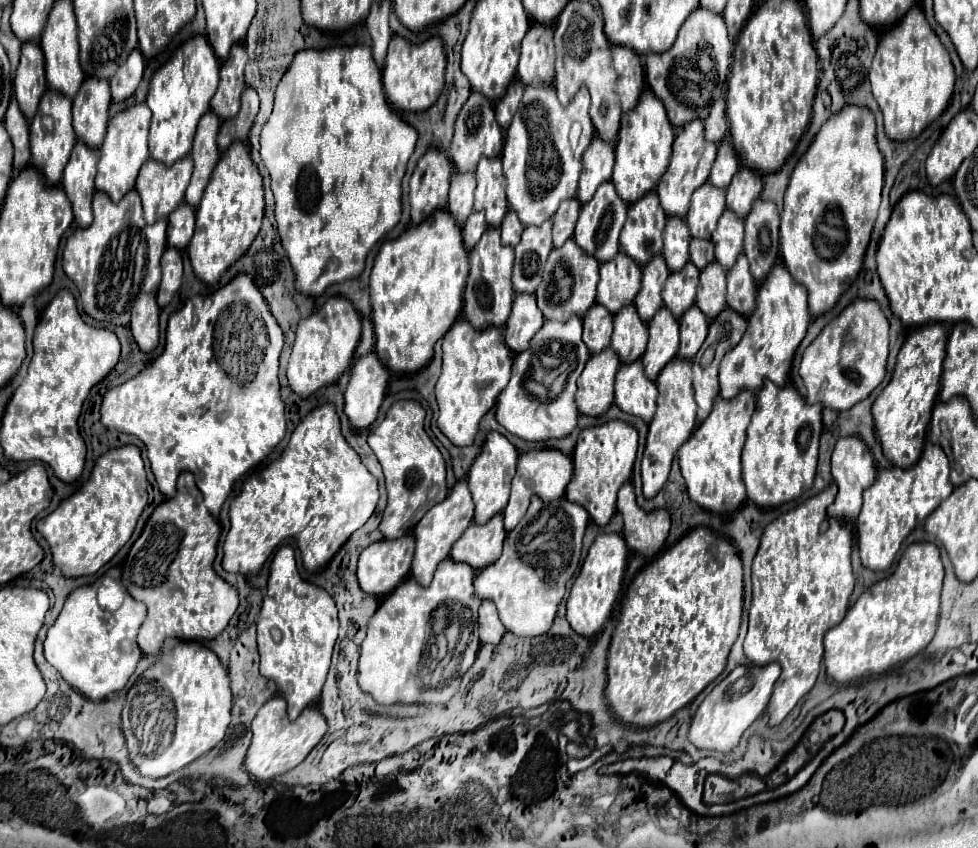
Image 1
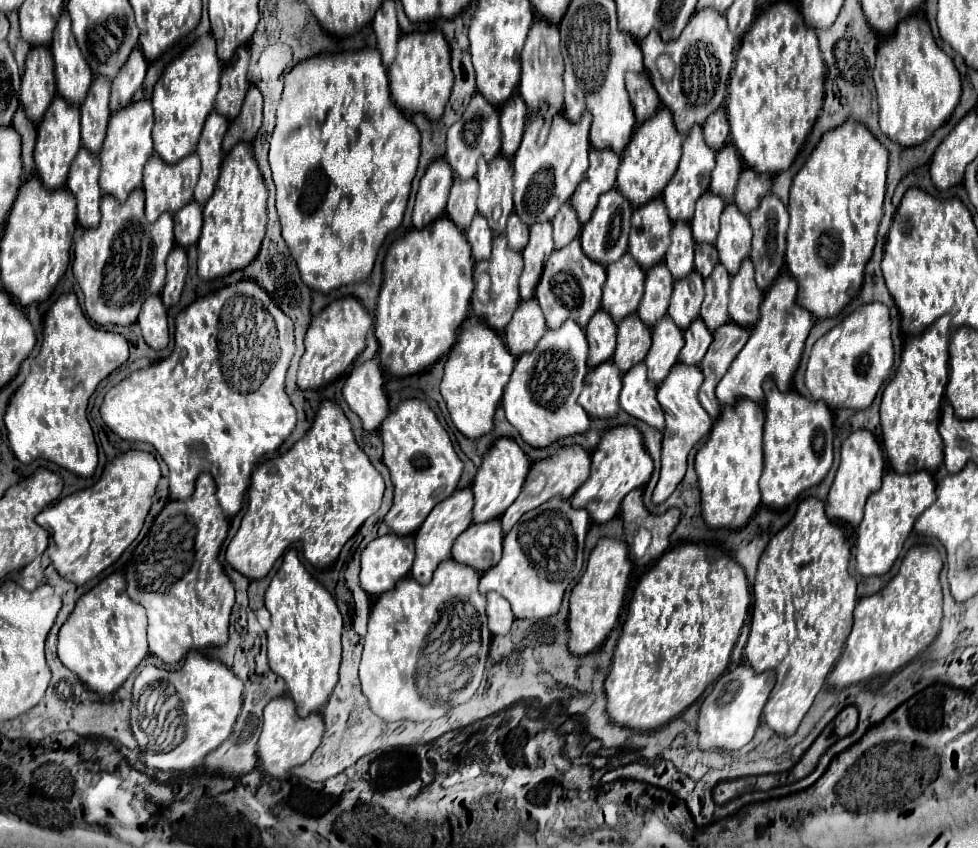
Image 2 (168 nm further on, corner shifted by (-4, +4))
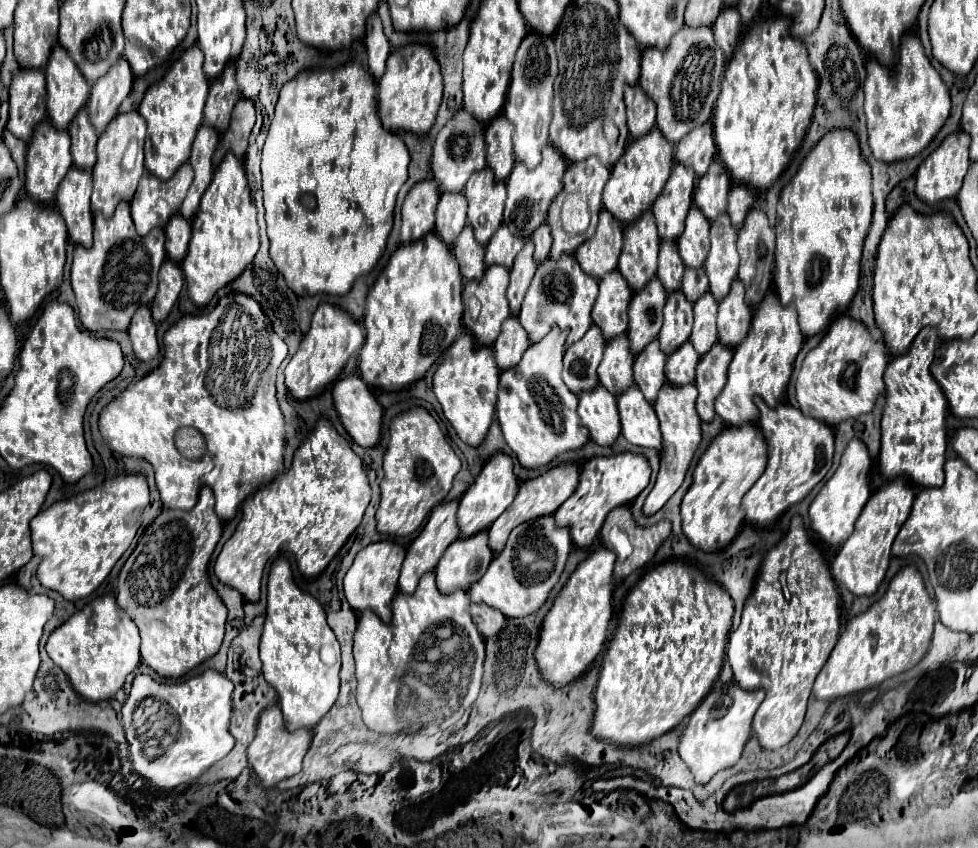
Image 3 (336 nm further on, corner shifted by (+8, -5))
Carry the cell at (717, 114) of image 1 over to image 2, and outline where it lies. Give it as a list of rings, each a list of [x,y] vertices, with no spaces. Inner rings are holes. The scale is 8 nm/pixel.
[[[724,107],[716,109],[716,113],[712,113],[712,117],[708,117],[708,121],[702,125],[702,129],[704,129],[704,141],[708,145],[712,145],[714,149],[722,149],[728,141],[726,109]]]

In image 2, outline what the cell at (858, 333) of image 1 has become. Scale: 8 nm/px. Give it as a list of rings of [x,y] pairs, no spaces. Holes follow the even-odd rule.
[[[868,303],[814,343],[806,365],[806,387],[814,399],[826,401],[832,409],[866,409],[874,401],[892,365],[894,349],[888,307],[884,303]]]

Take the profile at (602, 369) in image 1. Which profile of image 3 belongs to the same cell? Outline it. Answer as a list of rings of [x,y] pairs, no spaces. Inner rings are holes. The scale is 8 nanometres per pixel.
[[[596,386],[590,392],[582,392],[578,414],[588,426],[590,436],[600,446],[612,446],[620,436],[620,414],[616,414],[616,396],[604,386]]]

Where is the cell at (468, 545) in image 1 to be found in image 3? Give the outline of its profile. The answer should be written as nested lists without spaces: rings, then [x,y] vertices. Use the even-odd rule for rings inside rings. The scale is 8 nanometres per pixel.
[[[480,532],[472,538],[458,538],[448,546],[444,558],[436,566],[436,586],[442,594],[452,594],[454,590],[468,590],[486,572],[490,560],[494,558],[488,546],[488,534]]]

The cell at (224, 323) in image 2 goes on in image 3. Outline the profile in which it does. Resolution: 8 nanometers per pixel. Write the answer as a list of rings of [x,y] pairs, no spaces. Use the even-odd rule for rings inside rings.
[[[230,294],[230,296],[224,296],[220,298],[218,306],[208,312],[208,314],[202,314],[202,316],[184,316],[182,320],[178,320],[166,334],[164,334],[164,360],[162,364],[150,372],[148,376],[144,376],[142,380],[136,380],[132,382],[126,390],[122,390],[120,396],[116,396],[100,414],[100,432],[102,432],[102,438],[104,442],[118,454],[122,456],[136,456],[136,458],[144,458],[152,464],[154,472],[156,472],[156,484],[158,484],[158,490],[160,490],[160,496],[162,496],[162,504],[164,508],[182,508],[182,510],[192,510],[192,506],[196,506],[196,498],[200,494],[200,488],[202,486],[210,486],[214,490],[214,496],[216,496],[216,514],[220,520],[230,520],[234,518],[236,510],[240,508],[240,504],[254,492],[258,490],[260,486],[272,482],[284,468],[284,450],[286,450],[286,432],[284,432],[284,416],[280,412],[280,406],[278,406],[278,400],[276,400],[276,372],[278,372],[278,366],[282,364],[282,360],[286,358],[288,354],[288,346],[284,344],[284,340],[274,332],[272,328],[272,322],[268,322],[266,314],[262,312],[260,304],[250,298],[250,296],[244,296],[244,294]],[[184,426],[192,426],[196,428],[204,440],[208,442],[208,454],[202,456],[202,460],[190,460],[186,456],[182,456],[174,444],[174,434],[178,428],[184,428]]]

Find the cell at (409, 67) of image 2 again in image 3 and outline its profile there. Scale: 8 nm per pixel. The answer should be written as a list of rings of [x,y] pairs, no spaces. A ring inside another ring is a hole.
[[[408,44],[388,58],[384,76],[378,82],[378,116],[386,130],[428,134],[442,100],[442,74],[434,52],[422,44]]]

